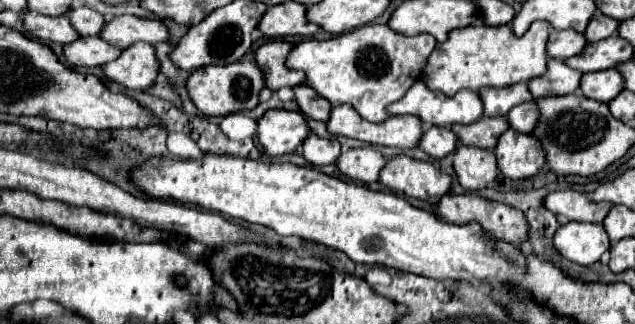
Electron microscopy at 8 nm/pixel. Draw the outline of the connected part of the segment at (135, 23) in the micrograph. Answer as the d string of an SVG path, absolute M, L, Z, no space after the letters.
M118 16L112 22L108 22L108 26L104 26L104 34L100 34L100 38L126 50L136 42L148 42L152 46L158 42L168 42L170 32L162 20L138 18L138 16Z

